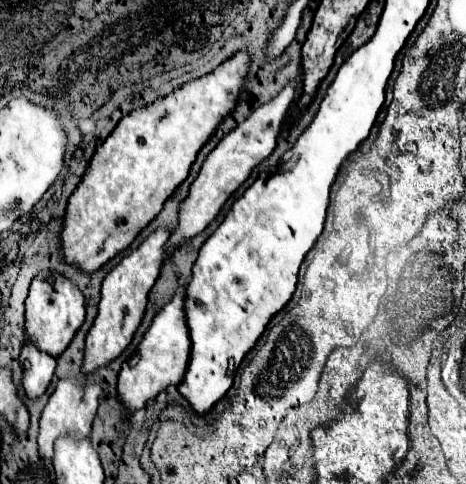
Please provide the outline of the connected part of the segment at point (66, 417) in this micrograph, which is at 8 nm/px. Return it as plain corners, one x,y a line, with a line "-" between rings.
68,376
64,380
58,382
54,394
50,396
42,418
40,418
40,434
38,434
38,448
40,448
40,456
44,458
52,458
54,452
54,440
62,434
62,432
76,432
78,438
88,436
90,434
90,426
92,420
96,416
96,408
98,408
98,400
102,396
102,386
98,382
78,382
78,378

